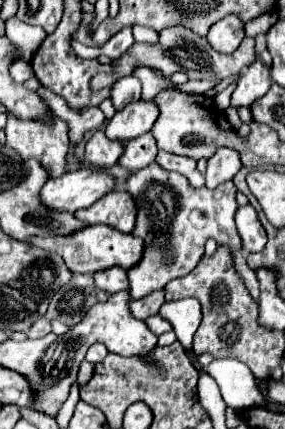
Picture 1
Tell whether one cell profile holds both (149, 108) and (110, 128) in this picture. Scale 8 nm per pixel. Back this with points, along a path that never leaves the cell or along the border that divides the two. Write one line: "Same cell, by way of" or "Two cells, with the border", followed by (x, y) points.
Same cell, by way of (111, 128)

